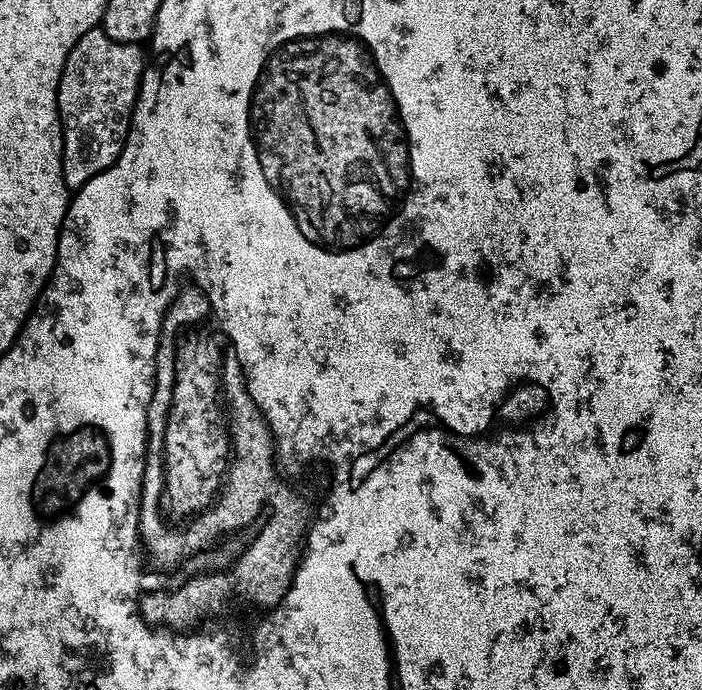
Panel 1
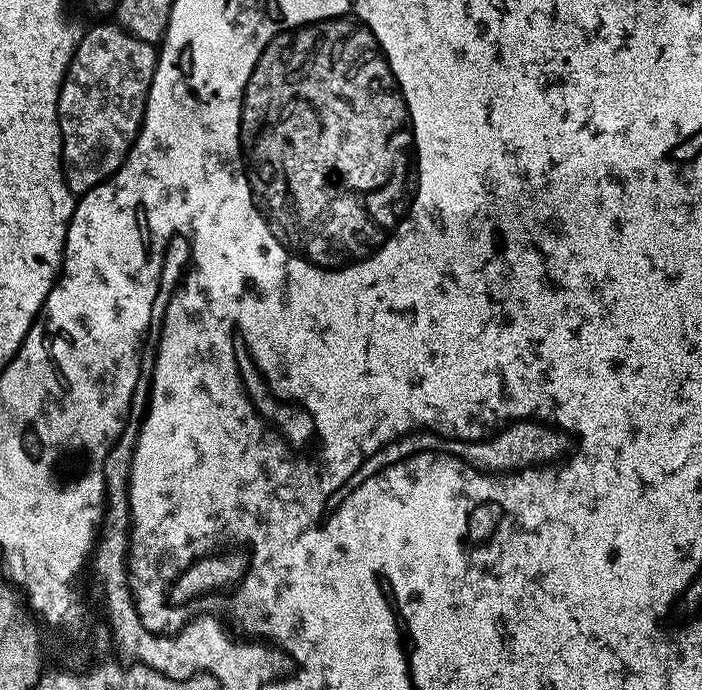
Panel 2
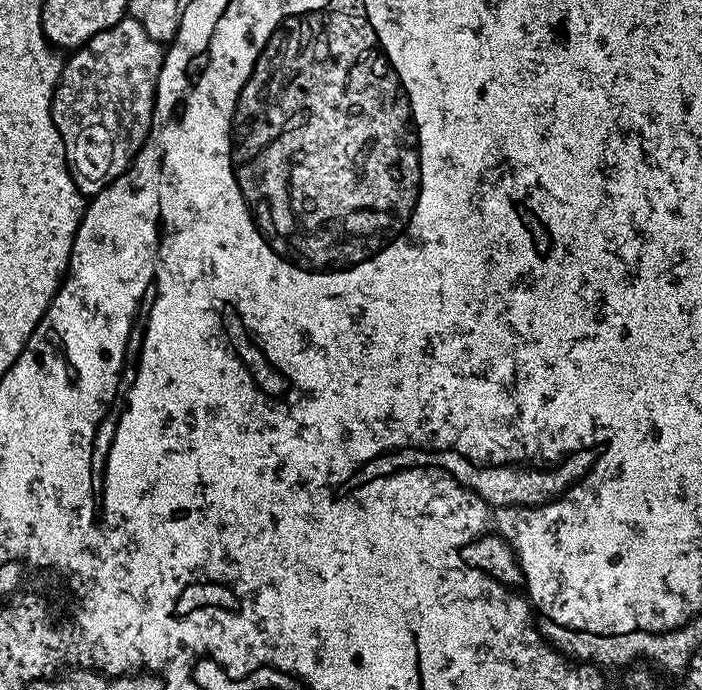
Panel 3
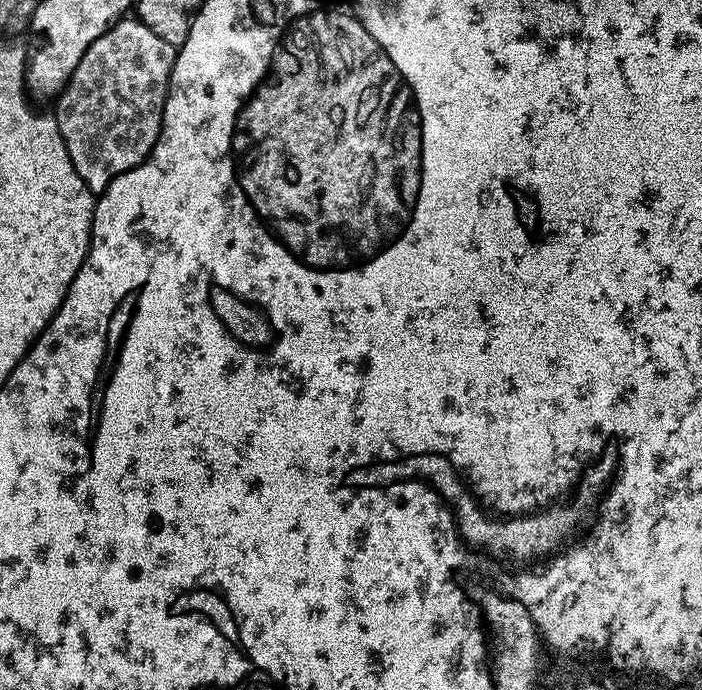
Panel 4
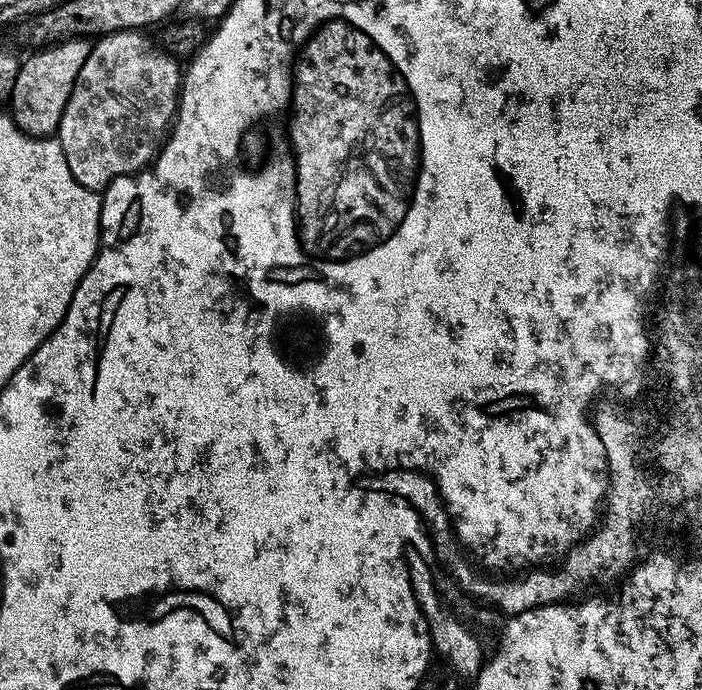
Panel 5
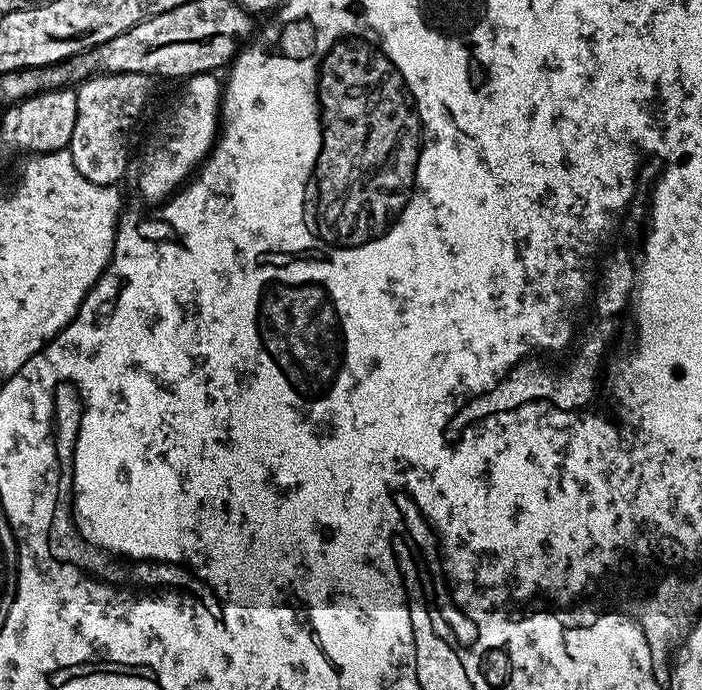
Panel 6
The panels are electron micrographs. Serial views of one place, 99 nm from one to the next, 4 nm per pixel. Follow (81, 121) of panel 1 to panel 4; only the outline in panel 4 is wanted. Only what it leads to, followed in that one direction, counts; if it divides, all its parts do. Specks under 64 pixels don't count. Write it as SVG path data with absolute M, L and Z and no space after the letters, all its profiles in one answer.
M139 18L128 19L120 19L82 54L82 62L78 62L74 74L70 74L70 82L54 101L56 125L66 142L70 162L93 194L103 192L114 177L138 166L152 153L162 126L168 83L176 61L177 45L158 38Z

